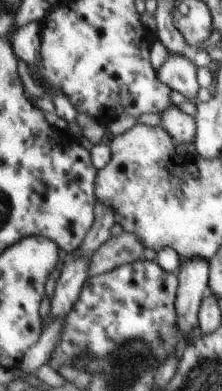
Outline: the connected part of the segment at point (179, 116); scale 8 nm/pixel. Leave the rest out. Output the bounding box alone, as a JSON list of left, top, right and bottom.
[160,105,197,144]

